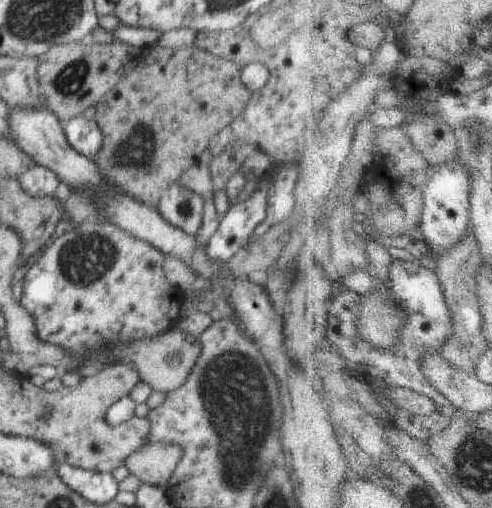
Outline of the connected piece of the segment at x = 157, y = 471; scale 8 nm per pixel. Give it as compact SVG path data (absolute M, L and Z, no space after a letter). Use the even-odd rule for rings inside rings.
M144 445L133 451L126 459L125 466L144 484L170 488L170 476L181 459L181 448L171 445Z

